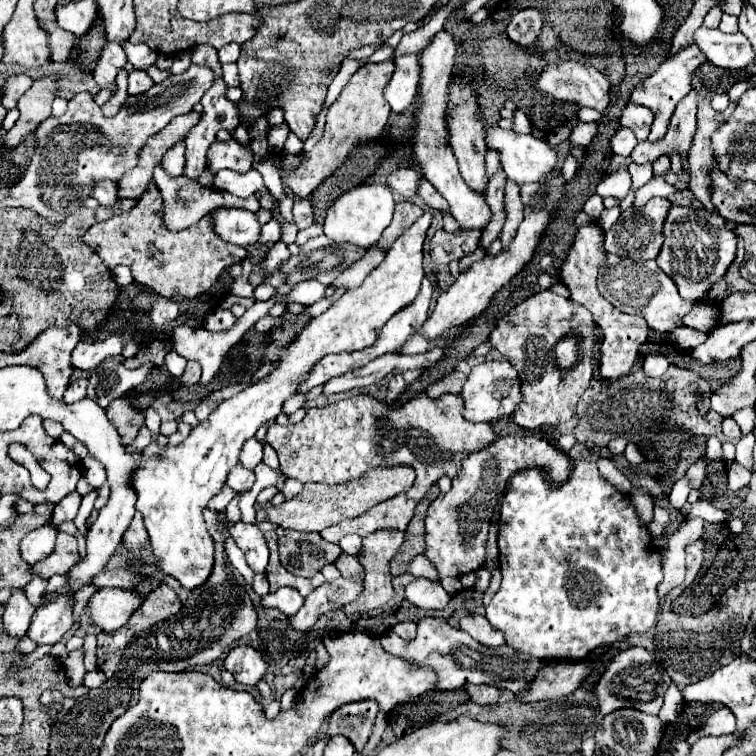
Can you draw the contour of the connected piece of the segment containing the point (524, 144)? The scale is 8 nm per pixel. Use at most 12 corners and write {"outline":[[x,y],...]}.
{"outline":[[498,126],[486,146],[500,150],[518,186],[556,176],[558,154],[534,136]]}

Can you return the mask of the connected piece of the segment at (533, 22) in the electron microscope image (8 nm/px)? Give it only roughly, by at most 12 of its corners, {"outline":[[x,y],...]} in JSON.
{"outline":[[524,8],[508,22],[508,38],[518,46],[536,40],[544,18]]}

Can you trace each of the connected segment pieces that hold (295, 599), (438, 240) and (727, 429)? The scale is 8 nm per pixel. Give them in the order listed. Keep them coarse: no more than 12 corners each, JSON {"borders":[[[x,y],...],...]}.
{"borders":[[[292,588],[266,594],[262,604],[292,616],[304,598]],[[438,230],[430,242],[436,262],[476,250],[482,232]],[[732,418],[722,420],[722,434],[726,440],[738,440],[740,426]]]}

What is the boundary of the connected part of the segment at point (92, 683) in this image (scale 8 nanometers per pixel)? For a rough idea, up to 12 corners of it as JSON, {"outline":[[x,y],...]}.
{"outline":[[102,670],[84,674],[84,686],[98,688],[106,682]]}

